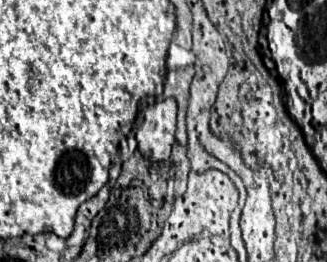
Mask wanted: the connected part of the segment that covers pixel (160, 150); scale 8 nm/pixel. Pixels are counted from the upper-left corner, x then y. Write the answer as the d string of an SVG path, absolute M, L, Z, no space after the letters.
M165 98L143 108L143 120L137 128L137 142L145 158L153 162L169 158L171 146L175 144L175 118L177 102L173 98Z

